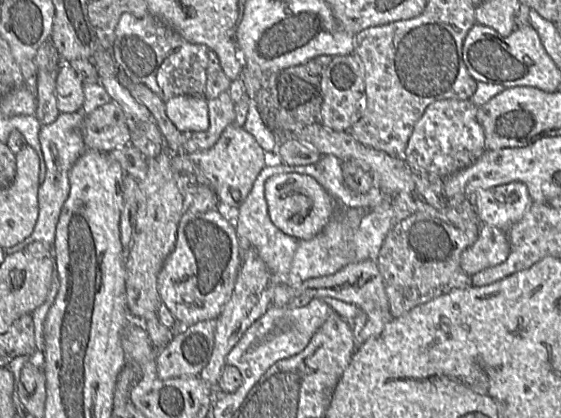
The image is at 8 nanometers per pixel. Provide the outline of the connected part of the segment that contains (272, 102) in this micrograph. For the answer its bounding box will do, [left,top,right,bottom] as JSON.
[239,59,324,145]

